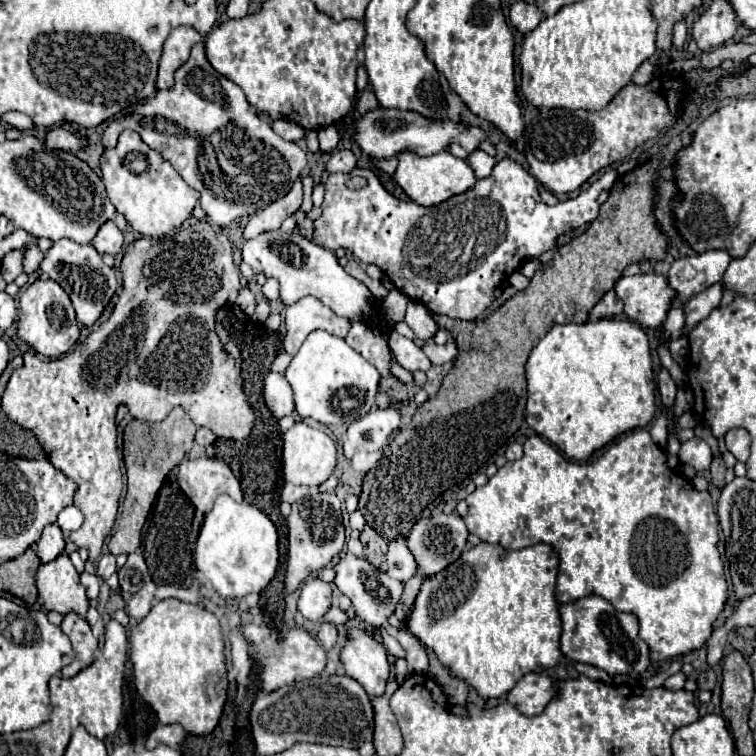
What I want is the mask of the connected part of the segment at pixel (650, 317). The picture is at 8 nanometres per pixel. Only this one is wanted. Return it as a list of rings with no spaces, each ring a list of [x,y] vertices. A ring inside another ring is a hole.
[[[658,272],[622,276],[614,290],[624,302],[624,314],[646,328],[658,328],[676,298],[668,276]]]

